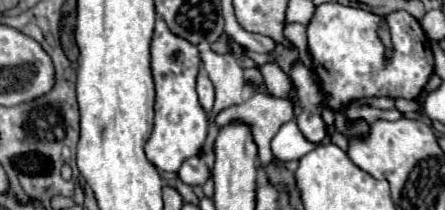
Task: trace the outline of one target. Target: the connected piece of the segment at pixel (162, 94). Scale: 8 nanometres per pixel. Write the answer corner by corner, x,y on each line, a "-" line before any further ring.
156,16
152,46
152,78
156,86
156,118
152,134
146,142
146,156
158,168
166,172
178,172
182,160
200,154
208,136
208,114
202,110
196,94
196,76
200,72
200,50
196,44
170,32
162,16

